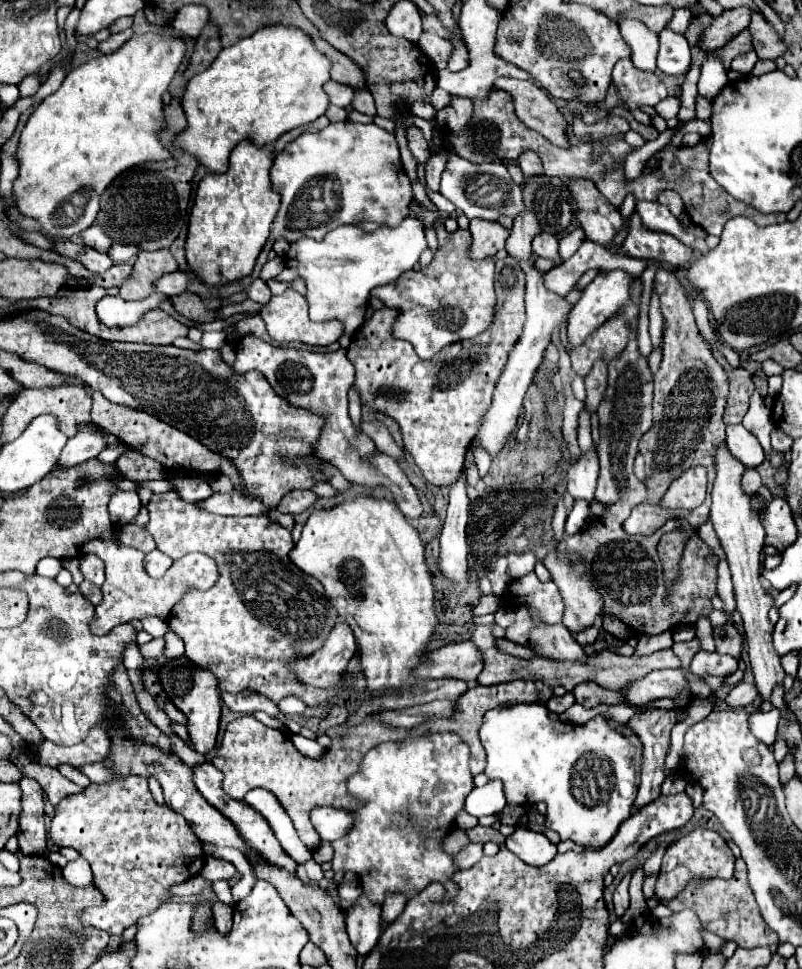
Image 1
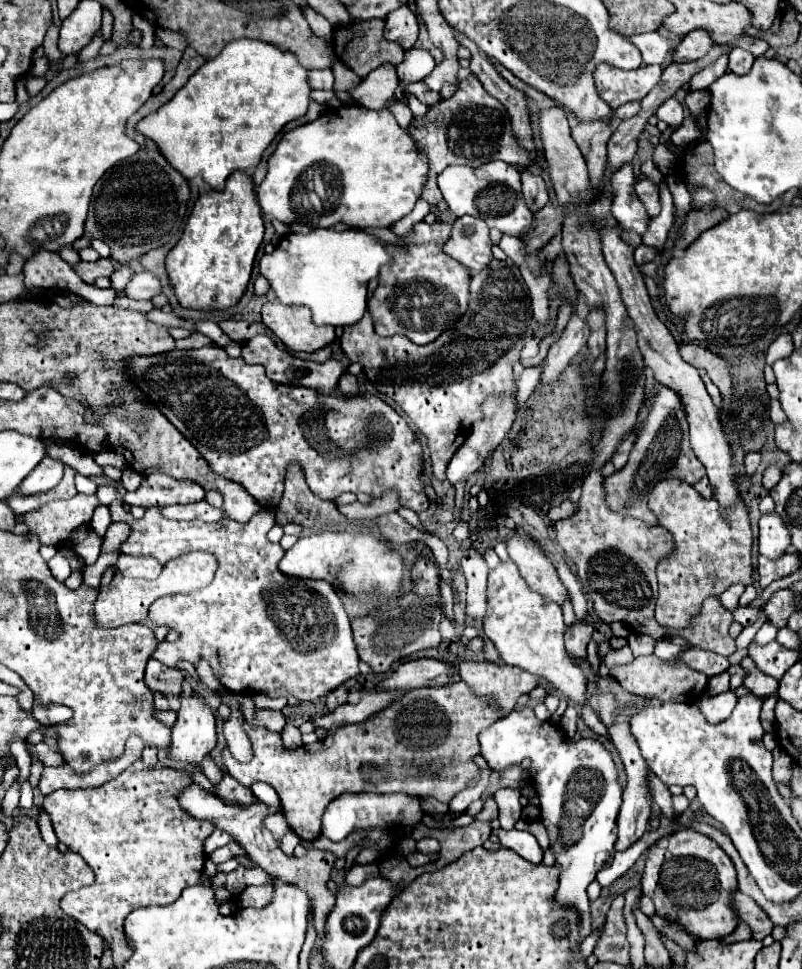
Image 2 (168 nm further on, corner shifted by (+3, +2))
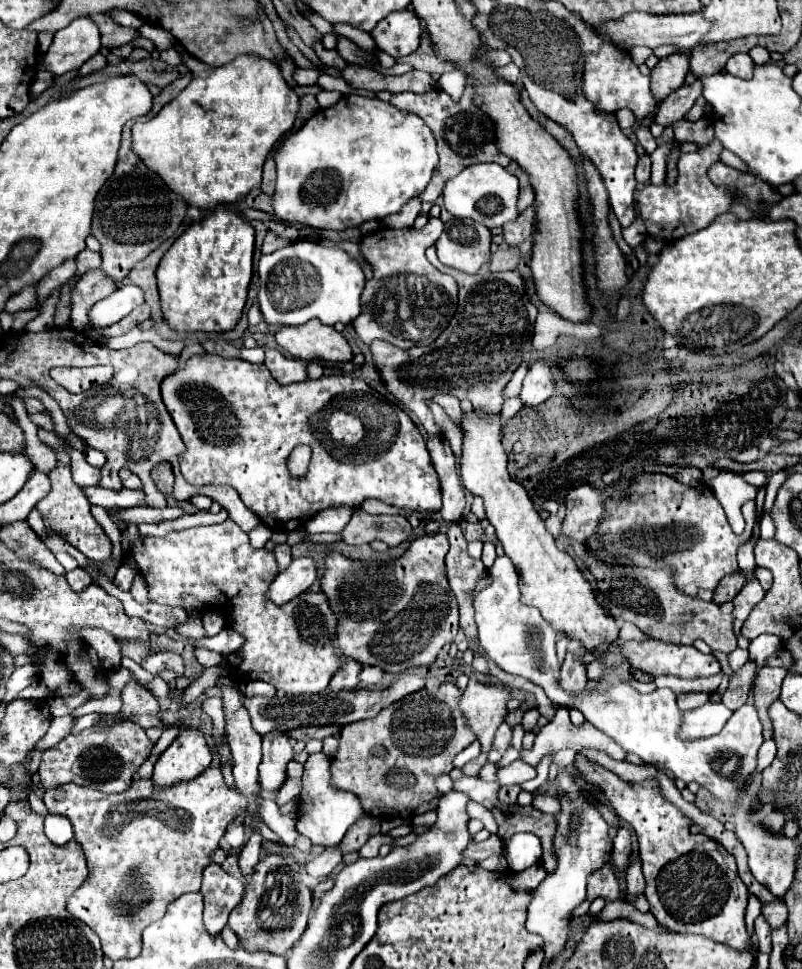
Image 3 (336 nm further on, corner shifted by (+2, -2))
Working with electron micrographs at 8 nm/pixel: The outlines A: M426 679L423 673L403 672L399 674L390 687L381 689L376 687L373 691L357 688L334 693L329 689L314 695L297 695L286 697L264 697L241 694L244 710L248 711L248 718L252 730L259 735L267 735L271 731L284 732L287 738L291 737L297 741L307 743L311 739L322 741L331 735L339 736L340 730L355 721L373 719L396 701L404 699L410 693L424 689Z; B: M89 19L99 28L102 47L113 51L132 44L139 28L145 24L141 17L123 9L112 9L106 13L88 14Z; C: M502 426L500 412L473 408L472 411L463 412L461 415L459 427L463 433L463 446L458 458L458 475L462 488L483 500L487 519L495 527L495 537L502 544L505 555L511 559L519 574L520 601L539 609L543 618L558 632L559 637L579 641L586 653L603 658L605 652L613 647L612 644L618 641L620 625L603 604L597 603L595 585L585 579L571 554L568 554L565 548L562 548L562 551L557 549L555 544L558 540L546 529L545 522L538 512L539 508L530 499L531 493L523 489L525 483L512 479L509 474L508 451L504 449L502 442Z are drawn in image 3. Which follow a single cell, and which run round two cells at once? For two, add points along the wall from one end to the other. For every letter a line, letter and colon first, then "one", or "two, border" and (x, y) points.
A: two, border (340, 728), (335, 724), (306, 725), (296, 726), (284, 732)
B: two, border (110, 12), (120, 24), (137, 30)
C: one

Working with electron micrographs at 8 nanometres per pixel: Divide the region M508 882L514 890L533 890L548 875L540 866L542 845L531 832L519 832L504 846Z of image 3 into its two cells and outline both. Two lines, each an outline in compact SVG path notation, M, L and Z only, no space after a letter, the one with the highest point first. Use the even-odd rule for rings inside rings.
M519 832L507 841L504 846L504 858L507 871L520 872L528 867L540 864L542 845L539 837L531 832Z
M538 863L520 872L508 871L507 873L508 882L514 890L533 890L548 875Z

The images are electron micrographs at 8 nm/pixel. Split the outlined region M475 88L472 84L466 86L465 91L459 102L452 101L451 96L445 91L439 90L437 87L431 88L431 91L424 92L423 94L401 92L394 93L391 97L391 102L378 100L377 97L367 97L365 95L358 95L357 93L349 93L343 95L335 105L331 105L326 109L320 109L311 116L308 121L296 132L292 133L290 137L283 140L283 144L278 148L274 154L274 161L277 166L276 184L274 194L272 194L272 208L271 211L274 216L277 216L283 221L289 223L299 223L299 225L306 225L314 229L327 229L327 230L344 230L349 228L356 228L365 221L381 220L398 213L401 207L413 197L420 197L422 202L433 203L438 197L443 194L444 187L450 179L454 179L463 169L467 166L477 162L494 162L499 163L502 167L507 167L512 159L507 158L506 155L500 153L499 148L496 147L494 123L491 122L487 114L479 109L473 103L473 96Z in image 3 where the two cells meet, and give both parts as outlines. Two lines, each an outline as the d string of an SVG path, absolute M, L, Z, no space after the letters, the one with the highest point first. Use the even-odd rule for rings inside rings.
M469 83L459 102L452 101L448 93L437 87L423 94L401 92L394 93L391 97L391 104L398 109L412 111L419 115L431 128L436 139L438 164L423 194L418 196L422 202L434 204L434 201L443 194L447 182L454 179L467 166L477 162L494 162L506 168L512 162L512 159L500 153L499 148L496 147L494 123L487 114L474 105L474 93L475 88Z
M349 93L343 95L335 105L331 105L326 109L320 109L311 116L308 121L296 132L292 133L290 137L286 137L274 154L274 161L277 166L276 184L274 194L272 194L272 208L271 211L274 216L277 216L283 221L289 223L299 223L299 225L306 225L314 229L327 230L344 230L349 228L356 228L365 221L381 220L398 213L401 207L413 197L423 194L423 190L427 187L433 171L437 168L438 153L436 151L436 139L431 132L431 128L421 119L421 117L412 111L402 111L391 104L391 102L378 100L377 97L367 97L365 95L358 95L357 93Z

